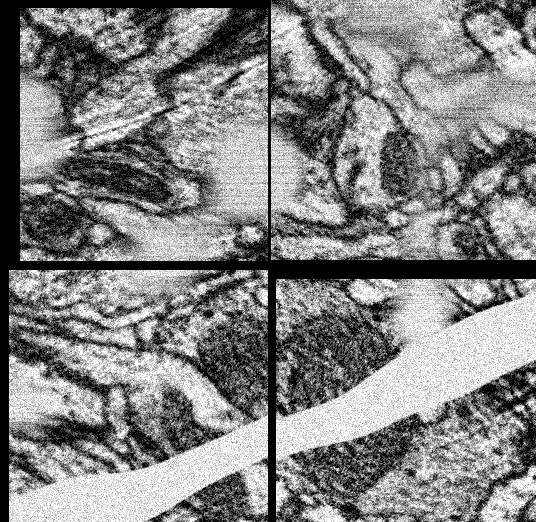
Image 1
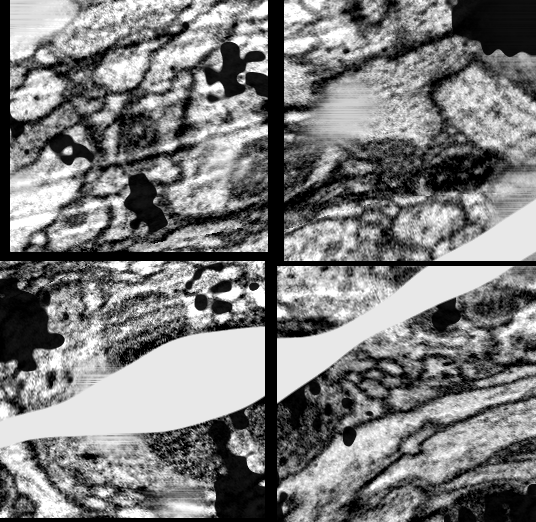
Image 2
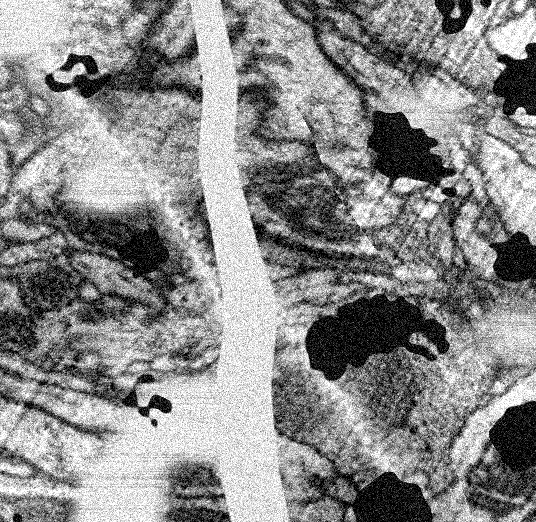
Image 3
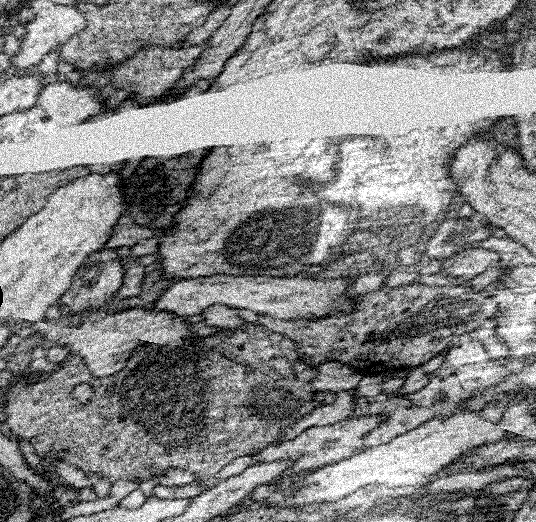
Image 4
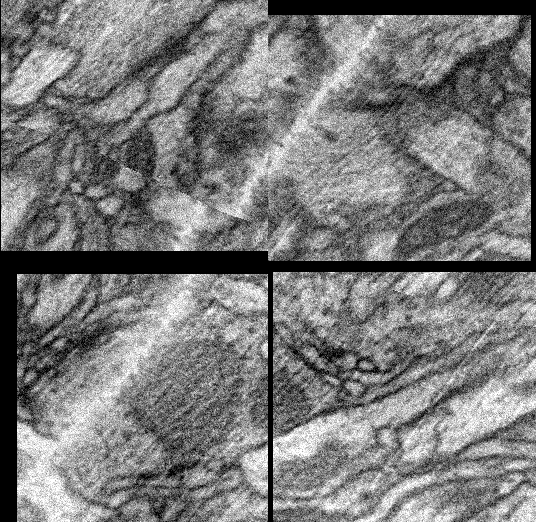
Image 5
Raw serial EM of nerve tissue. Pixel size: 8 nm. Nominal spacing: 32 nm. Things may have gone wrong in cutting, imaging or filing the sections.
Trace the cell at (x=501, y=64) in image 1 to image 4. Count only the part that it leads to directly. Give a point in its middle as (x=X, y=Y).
(x=53, y=24)

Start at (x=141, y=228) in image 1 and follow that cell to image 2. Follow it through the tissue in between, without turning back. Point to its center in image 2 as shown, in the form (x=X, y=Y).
(x=424, y=227)

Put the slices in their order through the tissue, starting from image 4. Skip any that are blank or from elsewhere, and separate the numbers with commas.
4, 2, 3, 5, 1

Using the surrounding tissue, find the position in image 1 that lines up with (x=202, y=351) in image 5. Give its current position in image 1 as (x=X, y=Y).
(x=342, y=330)

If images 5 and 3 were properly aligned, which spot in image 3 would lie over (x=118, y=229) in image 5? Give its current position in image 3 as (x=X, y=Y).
(x=418, y=231)

